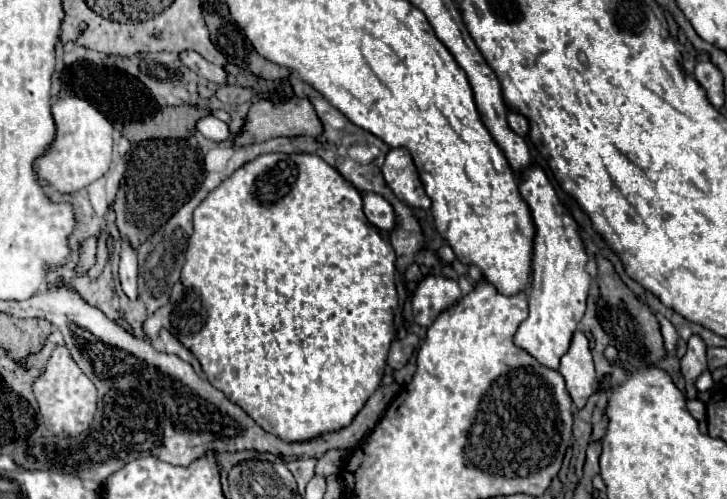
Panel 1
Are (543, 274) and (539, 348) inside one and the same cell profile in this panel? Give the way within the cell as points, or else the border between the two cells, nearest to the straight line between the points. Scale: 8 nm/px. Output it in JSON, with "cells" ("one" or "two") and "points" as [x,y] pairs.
{"cells":"one","points":[[547,297],[545,338],[545,347]]}

